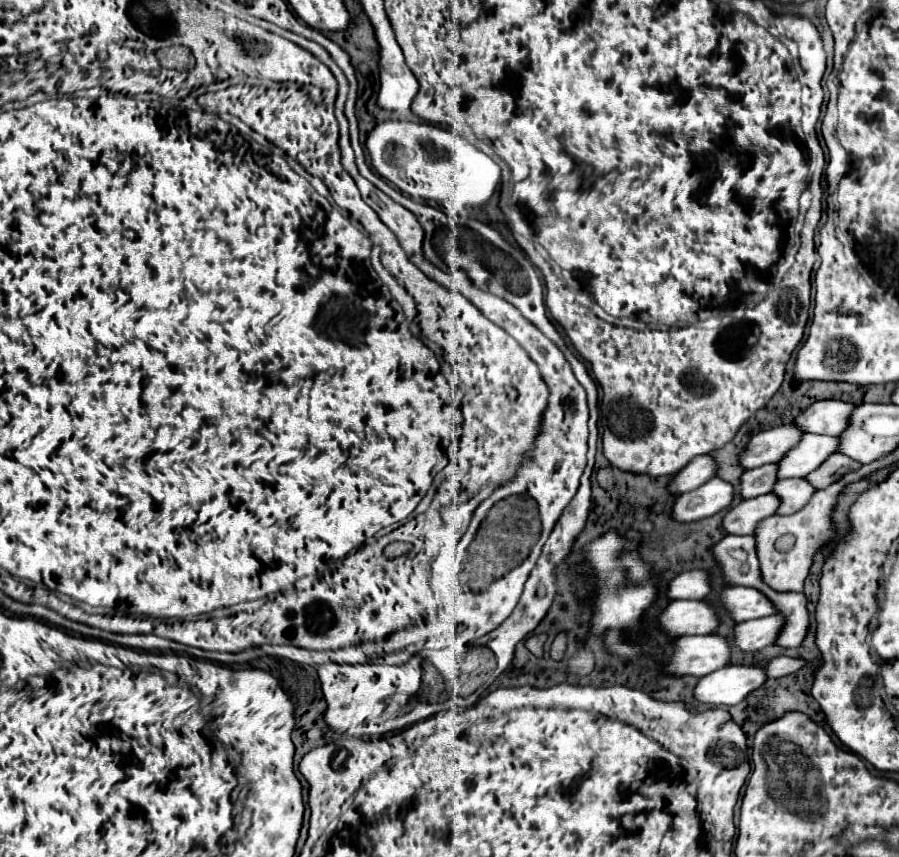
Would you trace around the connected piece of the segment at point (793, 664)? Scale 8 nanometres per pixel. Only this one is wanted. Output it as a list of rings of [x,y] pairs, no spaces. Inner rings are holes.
[[[781,655],[781,657],[775,657],[771,659],[765,669],[769,669],[769,677],[775,679],[775,677],[785,677],[785,675],[791,675],[795,671],[799,671],[801,667],[805,667],[807,661],[801,659],[801,657],[787,657],[787,655]]]

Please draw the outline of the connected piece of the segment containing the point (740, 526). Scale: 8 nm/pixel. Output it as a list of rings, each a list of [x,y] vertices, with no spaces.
[[[765,493],[761,497],[745,499],[725,515],[723,527],[731,535],[753,535],[753,531],[763,519],[777,513],[779,505],[781,499],[775,493]]]

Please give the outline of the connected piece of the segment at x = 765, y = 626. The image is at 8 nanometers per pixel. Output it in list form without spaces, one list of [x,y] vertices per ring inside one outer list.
[[[779,613],[761,617],[761,619],[753,619],[753,621],[737,623],[735,643],[743,651],[761,651],[769,645],[775,645],[783,625],[785,625],[785,617]]]

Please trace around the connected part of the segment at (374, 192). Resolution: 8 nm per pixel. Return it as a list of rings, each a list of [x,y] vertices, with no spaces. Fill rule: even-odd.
[[[249,17],[251,23],[277,33],[293,43],[297,43],[299,47],[311,51],[317,59],[321,59],[337,77],[339,81],[339,95],[337,95],[337,103],[335,103],[335,117],[339,121],[339,147],[341,147],[341,163],[345,165],[345,169],[349,171],[349,175],[355,179],[363,201],[379,215],[379,219],[397,235],[401,247],[405,249],[407,257],[433,281],[441,283],[443,287],[447,287],[449,291],[461,293],[463,297],[467,297],[487,319],[491,319],[495,325],[499,325],[501,329],[505,329],[525,351],[527,355],[535,361],[535,365],[539,367],[539,373],[545,381],[545,385],[549,387],[549,401],[547,407],[541,415],[539,427],[537,427],[537,439],[533,441],[533,447],[529,451],[529,455],[525,455],[527,459],[521,461],[519,469],[515,471],[515,475],[505,481],[501,487],[497,487],[485,501],[479,503],[479,507],[473,513],[473,519],[465,531],[465,535],[461,537],[459,545],[457,545],[457,559],[461,569],[467,569],[463,573],[471,573],[477,577],[485,577],[485,579],[495,579],[489,587],[485,587],[483,591],[467,591],[467,587],[463,587],[463,583],[457,581],[457,603],[455,603],[455,611],[453,611],[453,621],[451,621],[451,637],[457,645],[467,645],[469,641],[487,635],[489,631],[493,631],[495,627],[499,627],[513,611],[513,607],[519,601],[519,595],[523,591],[523,585],[529,577],[529,571],[535,567],[535,561],[541,553],[543,543],[547,541],[555,521],[559,519],[559,515],[563,513],[563,509],[567,507],[567,503],[571,501],[571,497],[575,495],[577,487],[579,487],[579,477],[583,475],[585,463],[587,463],[587,419],[589,419],[589,409],[587,409],[587,397],[585,397],[585,389],[577,383],[569,361],[563,357],[563,353],[559,351],[559,347],[547,339],[533,323],[529,323],[511,303],[507,303],[505,299],[479,289],[469,275],[463,273],[447,273],[443,269],[439,269],[437,265],[429,263],[423,255],[423,229],[417,221],[417,217],[405,209],[403,205],[395,203],[389,195],[385,195],[381,189],[377,189],[371,181],[367,181],[357,165],[355,165],[355,155],[349,143],[349,125],[347,125],[347,117],[343,113],[343,105],[347,101],[347,93],[349,93],[349,81],[345,77],[345,73],[339,69],[339,65],[331,59],[331,55],[315,41],[305,39],[301,35],[295,35],[287,29],[275,27],[269,21],[263,19],[255,19]],[[521,499],[533,499],[537,503],[537,507],[519,507]]]

